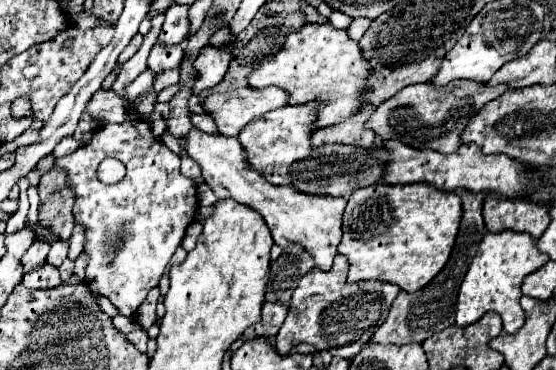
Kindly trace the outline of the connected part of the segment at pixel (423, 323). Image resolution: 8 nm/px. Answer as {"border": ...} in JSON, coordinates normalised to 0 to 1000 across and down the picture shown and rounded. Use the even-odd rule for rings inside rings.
{"border":[[[833,519],[829,541],[833,541],[833,595],[829,595],[829,616],[826,616],[826,638],[815,670],[815,686],[808,697],[808,714],[757,784],[750,784],[746,795],[736,789],[718,789],[718,800],[710,805],[696,865],[678,886],[678,897],[671,903],[671,914],[664,919],[664,930],[757,930],[761,919],[768,919],[772,908],[793,897],[797,886],[818,876],[818,822],[822,822],[822,795],[826,795],[826,773],[833,762],[833,746],[858,681],[862,654],[872,638],[872,605],[869,605],[869,584],[865,584],[865,557],[869,557],[869,524],[854,524],[854,519]]]}

